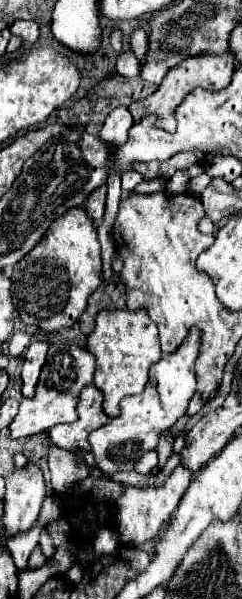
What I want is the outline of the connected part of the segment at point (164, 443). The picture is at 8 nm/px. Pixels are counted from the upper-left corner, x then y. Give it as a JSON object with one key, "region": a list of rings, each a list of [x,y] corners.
{"region":[[[171,427],[171,429],[167,429],[167,431],[161,433],[157,449],[155,449],[157,455],[159,455],[159,469],[163,469],[163,465],[167,463],[167,459],[173,455],[173,441],[181,433],[183,433],[183,429],[179,429],[179,427]]]}

